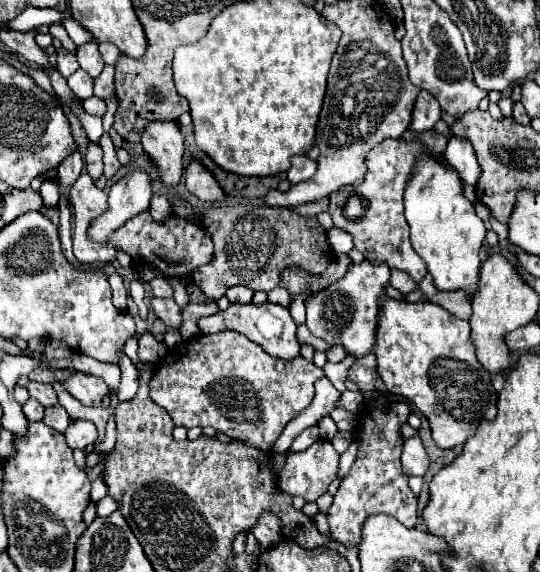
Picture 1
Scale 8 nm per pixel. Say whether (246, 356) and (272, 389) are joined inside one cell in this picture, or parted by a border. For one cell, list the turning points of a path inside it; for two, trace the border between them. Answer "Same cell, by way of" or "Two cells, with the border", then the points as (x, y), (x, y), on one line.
Same cell, by way of (255, 375)

